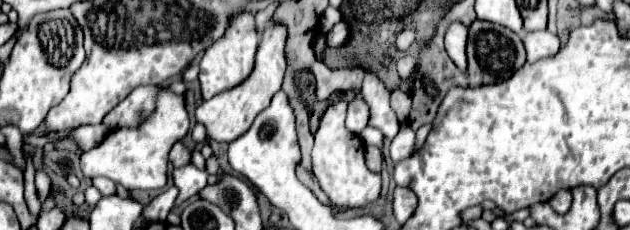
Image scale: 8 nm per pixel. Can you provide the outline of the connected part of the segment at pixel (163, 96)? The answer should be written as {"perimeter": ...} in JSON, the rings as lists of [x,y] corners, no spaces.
{"perimeter":[[[159,86],[155,110],[133,128],[111,130],[101,144],[81,154],[81,170],[87,178],[105,176],[121,184],[125,190],[157,190],[167,182],[167,154],[171,146],[185,138],[189,132],[189,116],[181,94]]]}

